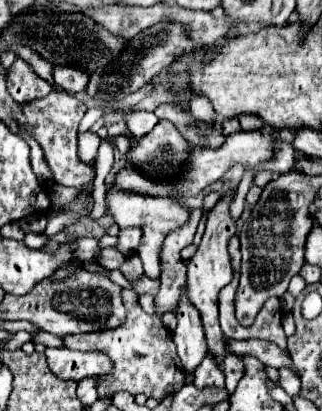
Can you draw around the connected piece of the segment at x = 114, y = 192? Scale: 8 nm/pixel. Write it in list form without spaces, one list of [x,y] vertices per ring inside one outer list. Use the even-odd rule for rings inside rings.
[[[110,189],[108,197],[106,197],[106,207],[108,211],[116,217],[116,223],[120,227],[142,227],[144,231],[144,239],[140,243],[140,251],[138,257],[142,259],[144,265],[144,273],[150,279],[160,279],[162,273],[162,263],[160,263],[160,251],[162,251],[162,243],[164,237],[182,227],[188,219],[188,207],[178,205],[174,199],[160,199],[160,197],[148,197],[148,195],[134,195],[134,193],[126,193],[120,189]]]

